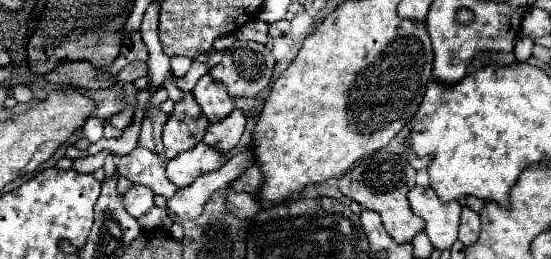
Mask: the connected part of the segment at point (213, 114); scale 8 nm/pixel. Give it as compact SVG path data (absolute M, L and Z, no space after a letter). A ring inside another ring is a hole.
M204 75L196 83L192 95L210 123L218 123L234 111L234 101L230 101L224 85L218 85L218 81L214 81L210 75Z

